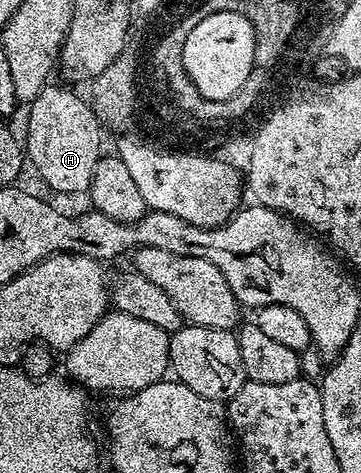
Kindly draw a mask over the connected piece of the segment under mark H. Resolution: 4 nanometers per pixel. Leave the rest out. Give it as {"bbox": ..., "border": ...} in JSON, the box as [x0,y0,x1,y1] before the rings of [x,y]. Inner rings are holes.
{"bbox":[26,85,101,195],"border":[[[48,85],[29,104],[31,112],[27,115],[26,158],[43,178],[44,185],[63,195],[75,195],[78,191],[90,192],[93,169],[97,169],[97,161],[101,158],[101,124],[95,116],[94,106],[84,99],[74,95],[67,87]]]}

